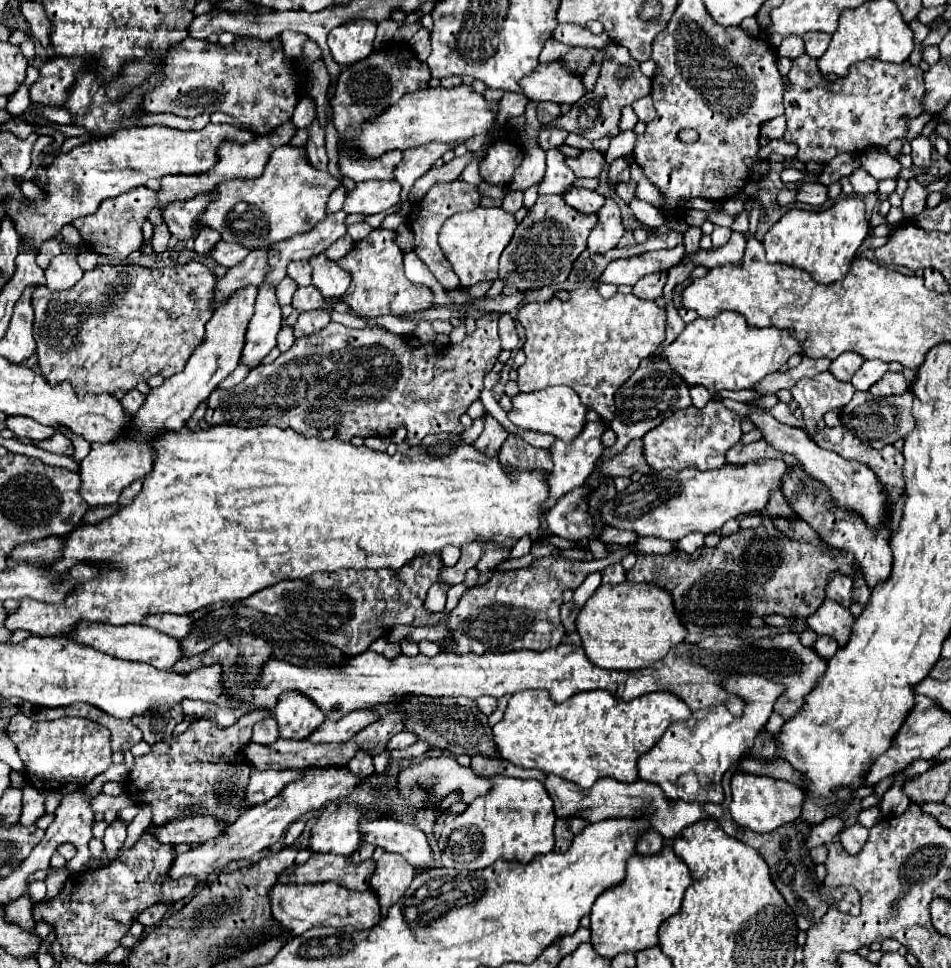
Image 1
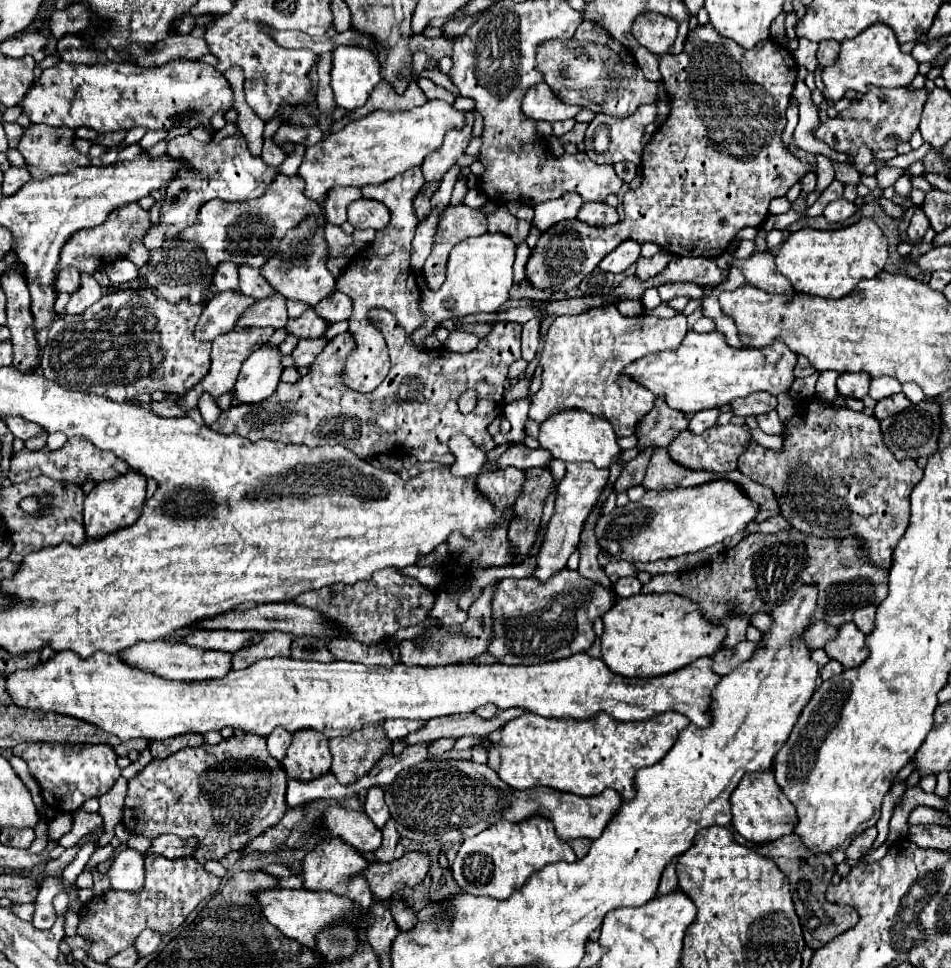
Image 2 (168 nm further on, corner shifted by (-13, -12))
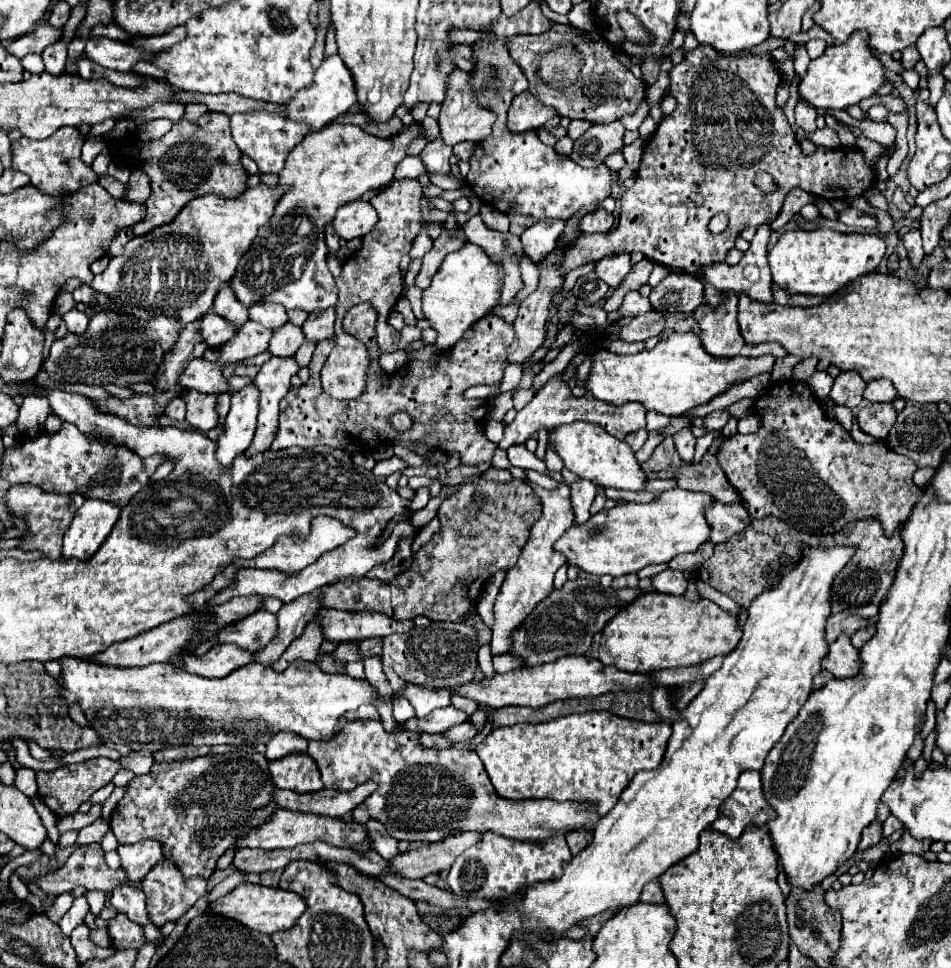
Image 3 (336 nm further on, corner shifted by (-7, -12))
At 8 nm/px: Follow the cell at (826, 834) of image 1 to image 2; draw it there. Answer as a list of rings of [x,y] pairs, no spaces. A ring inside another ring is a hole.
[[[871,827],[871,829],[863,831],[861,835],[857,835],[857,837],[849,843],[849,847],[845,847],[847,859],[859,861],[859,859],[869,851],[869,847],[871,847],[873,841],[875,841],[875,837],[877,837],[877,829],[875,829],[875,827]]]

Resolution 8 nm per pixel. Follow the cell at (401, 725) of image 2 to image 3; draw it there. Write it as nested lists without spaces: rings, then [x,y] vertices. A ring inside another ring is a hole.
[[[443,707],[433,711],[431,715],[427,715],[425,719],[409,719],[403,723],[403,727],[407,731],[421,731],[421,733],[445,733],[447,729],[465,723],[469,717],[463,711],[457,711],[455,707]]]

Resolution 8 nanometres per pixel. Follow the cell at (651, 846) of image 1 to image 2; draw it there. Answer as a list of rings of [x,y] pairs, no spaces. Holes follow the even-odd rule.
[[[671,861],[659,881],[659,893],[671,893],[677,889],[677,875],[675,875],[675,861]]]

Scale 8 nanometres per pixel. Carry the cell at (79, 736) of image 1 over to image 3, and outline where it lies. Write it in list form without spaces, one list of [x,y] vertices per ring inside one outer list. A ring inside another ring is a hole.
[[[97,757],[97,759],[91,759],[91,761],[85,761],[85,763],[77,763],[77,765],[67,765],[63,769],[57,769],[53,773],[37,773],[37,787],[39,787],[39,797],[41,801],[47,805],[47,809],[51,813],[55,813],[57,817],[63,817],[63,815],[73,815],[79,811],[81,803],[89,801],[91,795],[105,787],[113,777],[115,773],[121,769],[121,763],[119,761],[111,761],[107,757]]]

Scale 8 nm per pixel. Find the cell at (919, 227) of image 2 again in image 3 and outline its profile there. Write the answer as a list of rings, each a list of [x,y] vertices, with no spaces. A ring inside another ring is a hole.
[[[911,229],[909,233],[905,233],[901,237],[905,249],[907,249],[907,255],[909,255],[909,261],[911,261],[911,267],[917,269],[923,261],[923,249],[921,249],[921,233],[917,229]]]

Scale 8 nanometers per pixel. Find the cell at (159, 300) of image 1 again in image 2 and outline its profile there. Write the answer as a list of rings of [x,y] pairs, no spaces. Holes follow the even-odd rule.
[[[153,287],[115,289],[103,295],[81,315],[65,313],[63,317],[57,317],[49,329],[45,355],[41,359],[43,375],[59,383],[61,387],[75,391],[93,391],[95,395],[103,395],[119,403],[153,391],[183,395],[187,389],[195,387],[209,371],[211,341],[197,341],[193,335],[199,315],[203,307],[211,301],[213,293],[207,291],[205,297],[205,303],[187,303],[187,299],[181,299],[179,303],[169,303],[163,297],[157,297]]]

